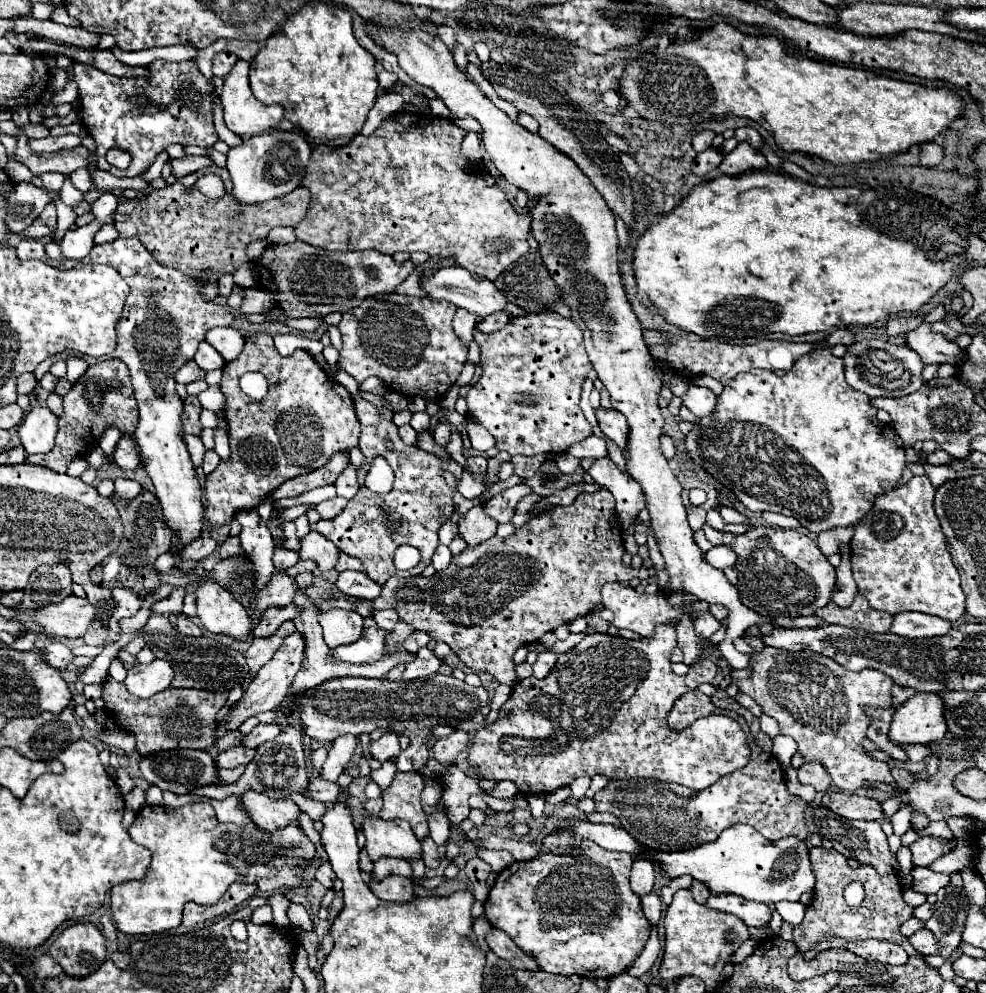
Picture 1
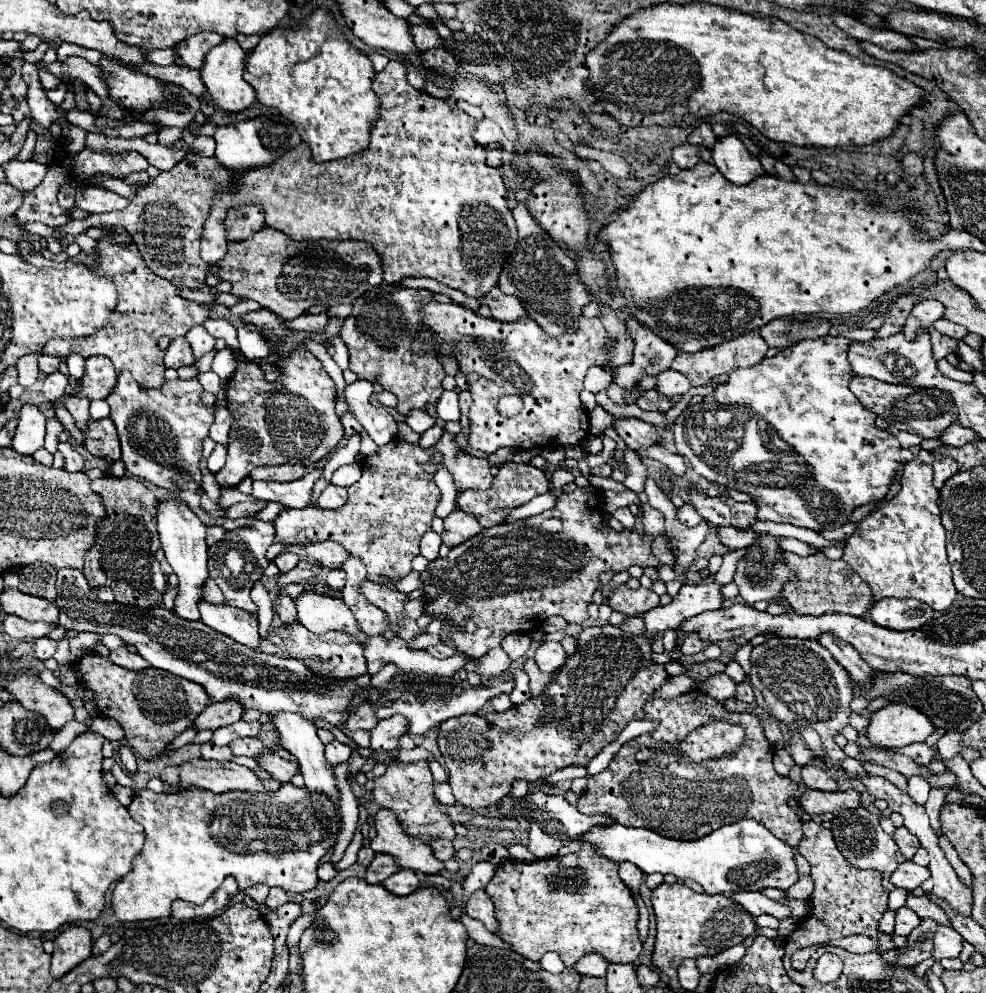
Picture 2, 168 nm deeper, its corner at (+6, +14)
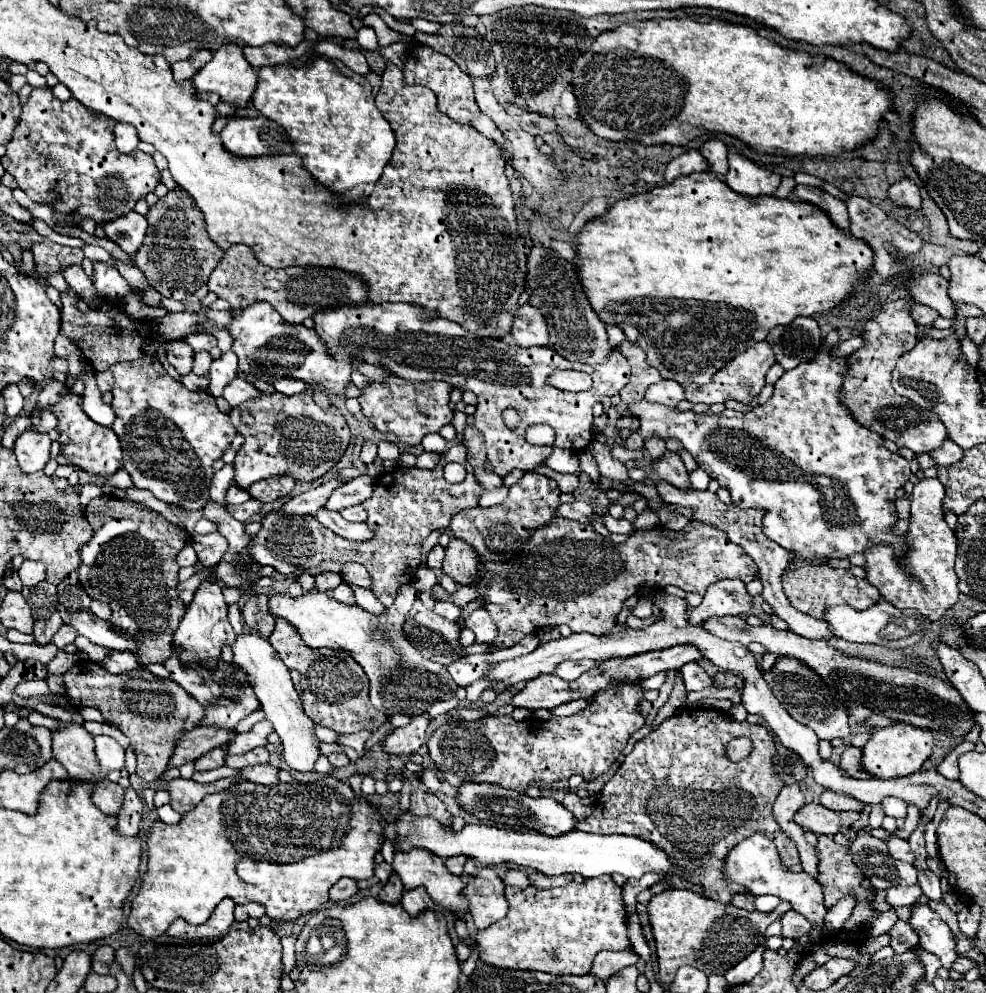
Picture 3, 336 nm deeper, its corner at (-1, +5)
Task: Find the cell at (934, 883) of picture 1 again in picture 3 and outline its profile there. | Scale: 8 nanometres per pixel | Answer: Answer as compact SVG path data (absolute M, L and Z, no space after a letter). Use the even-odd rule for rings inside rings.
M894 886L886 890L886 902L896 908L896 906L912 906L920 898L922 890L920 886Z

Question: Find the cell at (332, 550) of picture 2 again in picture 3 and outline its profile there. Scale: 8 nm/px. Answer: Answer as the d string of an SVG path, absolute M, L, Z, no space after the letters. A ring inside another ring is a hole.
M348 562L348 564L344 564L342 572L344 572L344 576L346 576L348 582L352 582L352 584L356 584L360 588L370 588L372 586L372 578L370 578L370 574L366 572L364 566Z

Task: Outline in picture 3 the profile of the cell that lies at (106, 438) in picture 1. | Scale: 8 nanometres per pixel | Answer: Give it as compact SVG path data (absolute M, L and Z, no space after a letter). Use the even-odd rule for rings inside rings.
M88 372L82 376L82 380L86 382L86 390L84 390L84 402L82 402L82 408L84 412L100 426L112 426L114 422L114 410L110 404L104 404L102 402L102 394L96 386L96 378L94 378L94 372Z

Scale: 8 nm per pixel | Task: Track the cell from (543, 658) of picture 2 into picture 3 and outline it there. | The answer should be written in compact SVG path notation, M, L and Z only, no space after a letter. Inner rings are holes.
M568 660L568 662L562 662L556 668L556 676L564 678L564 680L576 680L576 678L580 678L584 672L588 672L592 668L596 668L596 662L592 662L592 660L584 660L584 662Z

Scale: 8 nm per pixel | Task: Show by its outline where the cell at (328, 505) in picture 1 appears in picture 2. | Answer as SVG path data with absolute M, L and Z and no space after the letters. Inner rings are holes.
M329 483L329 485L325 487L325 491L317 497L315 503L317 503L317 507L331 509L331 507L341 507L341 505L345 505L345 501L347 501L347 489Z

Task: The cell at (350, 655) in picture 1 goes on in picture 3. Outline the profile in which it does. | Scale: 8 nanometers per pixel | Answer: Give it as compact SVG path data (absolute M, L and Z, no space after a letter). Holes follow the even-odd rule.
M276 620L276 630L270 634L268 642L272 642L274 650L278 650L282 662L290 670L300 672L302 708L304 714L308 714L308 718L314 724L326 726L334 732L346 732L346 734L360 732L360 730L376 732L372 728L372 720L376 720L378 728L384 726L388 716L380 716L380 712L370 704L368 678L366 674L362 674L362 668L354 662L350 654L344 654L344 650L330 650L330 648L324 650L304 648L304 642L300 642L296 630L292 630L288 622L280 622L280 620Z

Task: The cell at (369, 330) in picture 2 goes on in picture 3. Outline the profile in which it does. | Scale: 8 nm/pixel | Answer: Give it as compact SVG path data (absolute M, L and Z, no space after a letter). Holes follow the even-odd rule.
M390 378L382 384L372 382L368 388L362 390L360 404L364 416L372 422L372 426L382 434L394 434L398 442L406 446L418 446L426 434L440 432L446 426L454 412L450 408L450 386L444 382L418 382L412 384L404 378Z

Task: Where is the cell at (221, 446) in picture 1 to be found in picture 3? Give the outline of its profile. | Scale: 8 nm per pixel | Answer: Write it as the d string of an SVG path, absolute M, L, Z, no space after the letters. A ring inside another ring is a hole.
M232 484L232 488L226 492L226 504L228 504L228 506L242 504L242 502L246 502L246 500L248 500L248 492L242 490L242 488L236 486L236 484Z

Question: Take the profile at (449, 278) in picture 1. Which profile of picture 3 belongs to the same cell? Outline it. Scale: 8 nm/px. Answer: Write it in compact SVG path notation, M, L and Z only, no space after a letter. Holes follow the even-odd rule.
M530 304L520 306L514 314L512 336L522 348L548 346L548 326L542 312Z

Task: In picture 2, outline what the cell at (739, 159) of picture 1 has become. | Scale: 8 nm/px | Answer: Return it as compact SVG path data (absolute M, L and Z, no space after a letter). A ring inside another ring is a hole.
M735 135L717 139L713 147L713 165L735 185L745 185L765 173L759 159Z

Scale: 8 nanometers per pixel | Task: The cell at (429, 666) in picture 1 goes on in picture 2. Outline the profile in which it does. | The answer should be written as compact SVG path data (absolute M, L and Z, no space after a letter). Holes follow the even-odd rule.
M437 643L437 645L433 645L433 647L427 647L425 649L427 653L431 653L433 657L439 657L439 659L443 659L443 657L449 657L449 655L453 655L455 653L455 649L451 647L451 645L447 645L447 643Z

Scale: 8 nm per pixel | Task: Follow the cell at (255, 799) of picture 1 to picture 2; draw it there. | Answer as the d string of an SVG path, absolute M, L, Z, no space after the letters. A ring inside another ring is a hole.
M195 759L181 765L181 787L187 789L197 785L201 789L209 789L213 793L227 791L249 791L269 795L271 791L261 783L255 771L237 765L233 761L207 761Z

